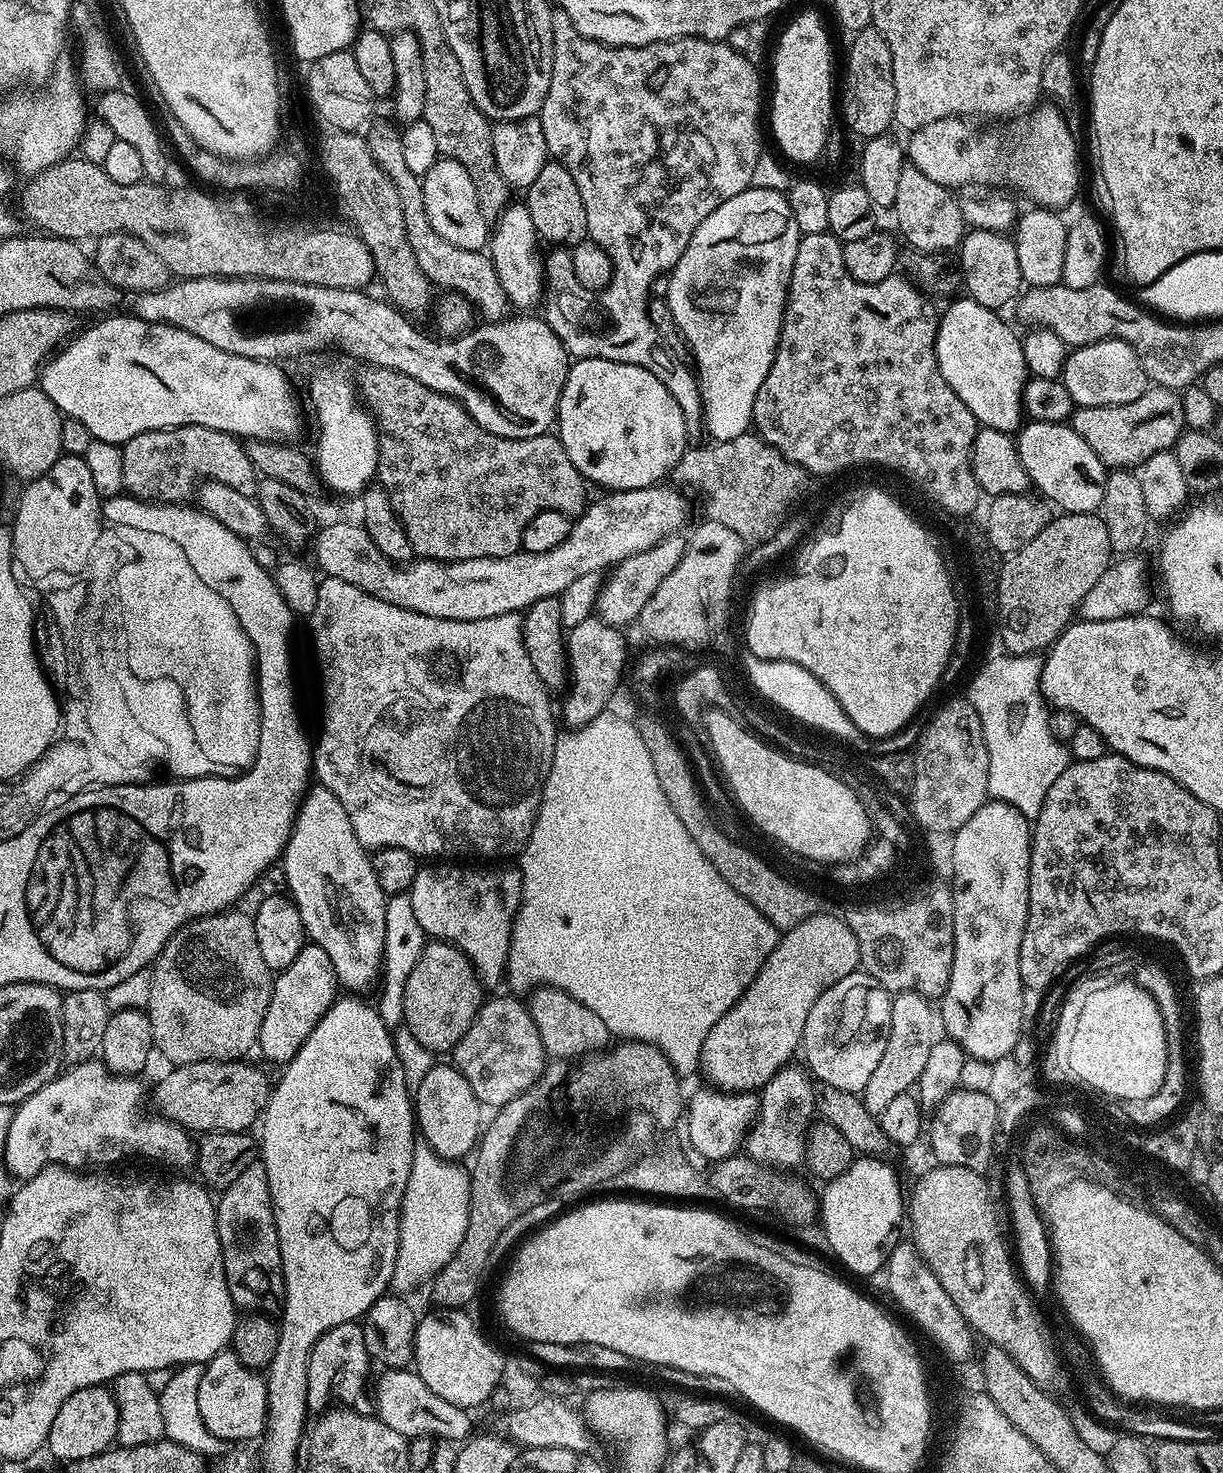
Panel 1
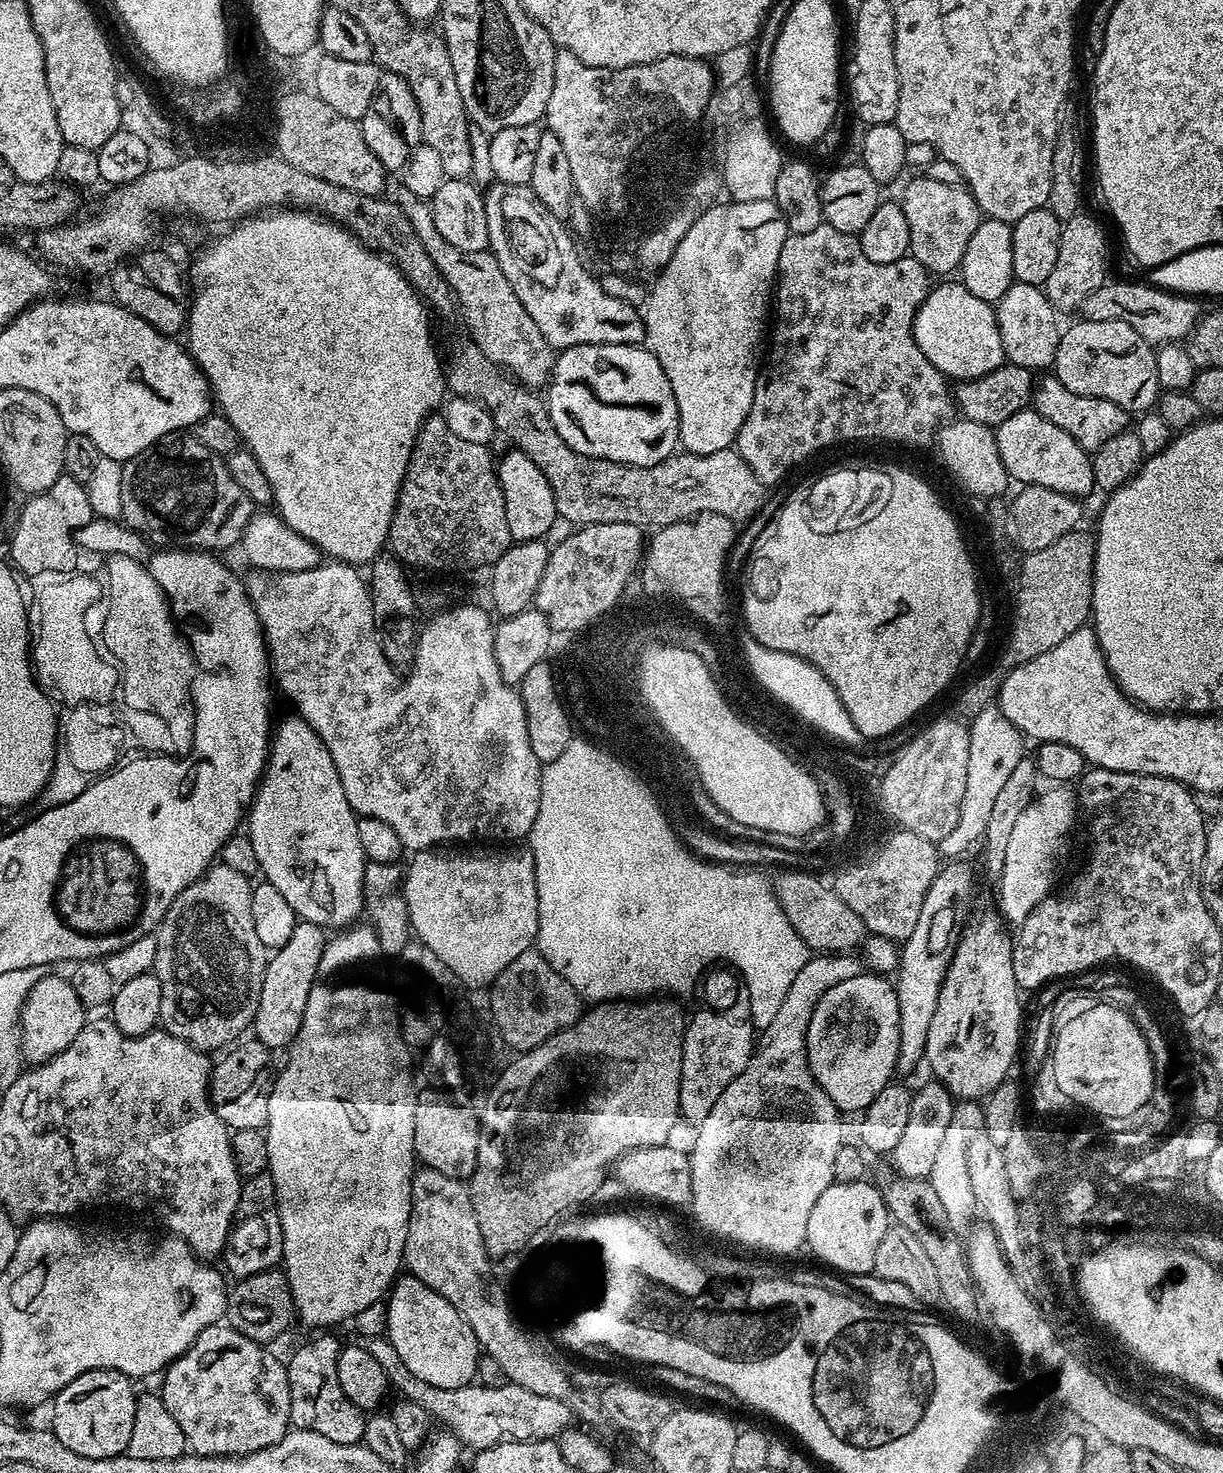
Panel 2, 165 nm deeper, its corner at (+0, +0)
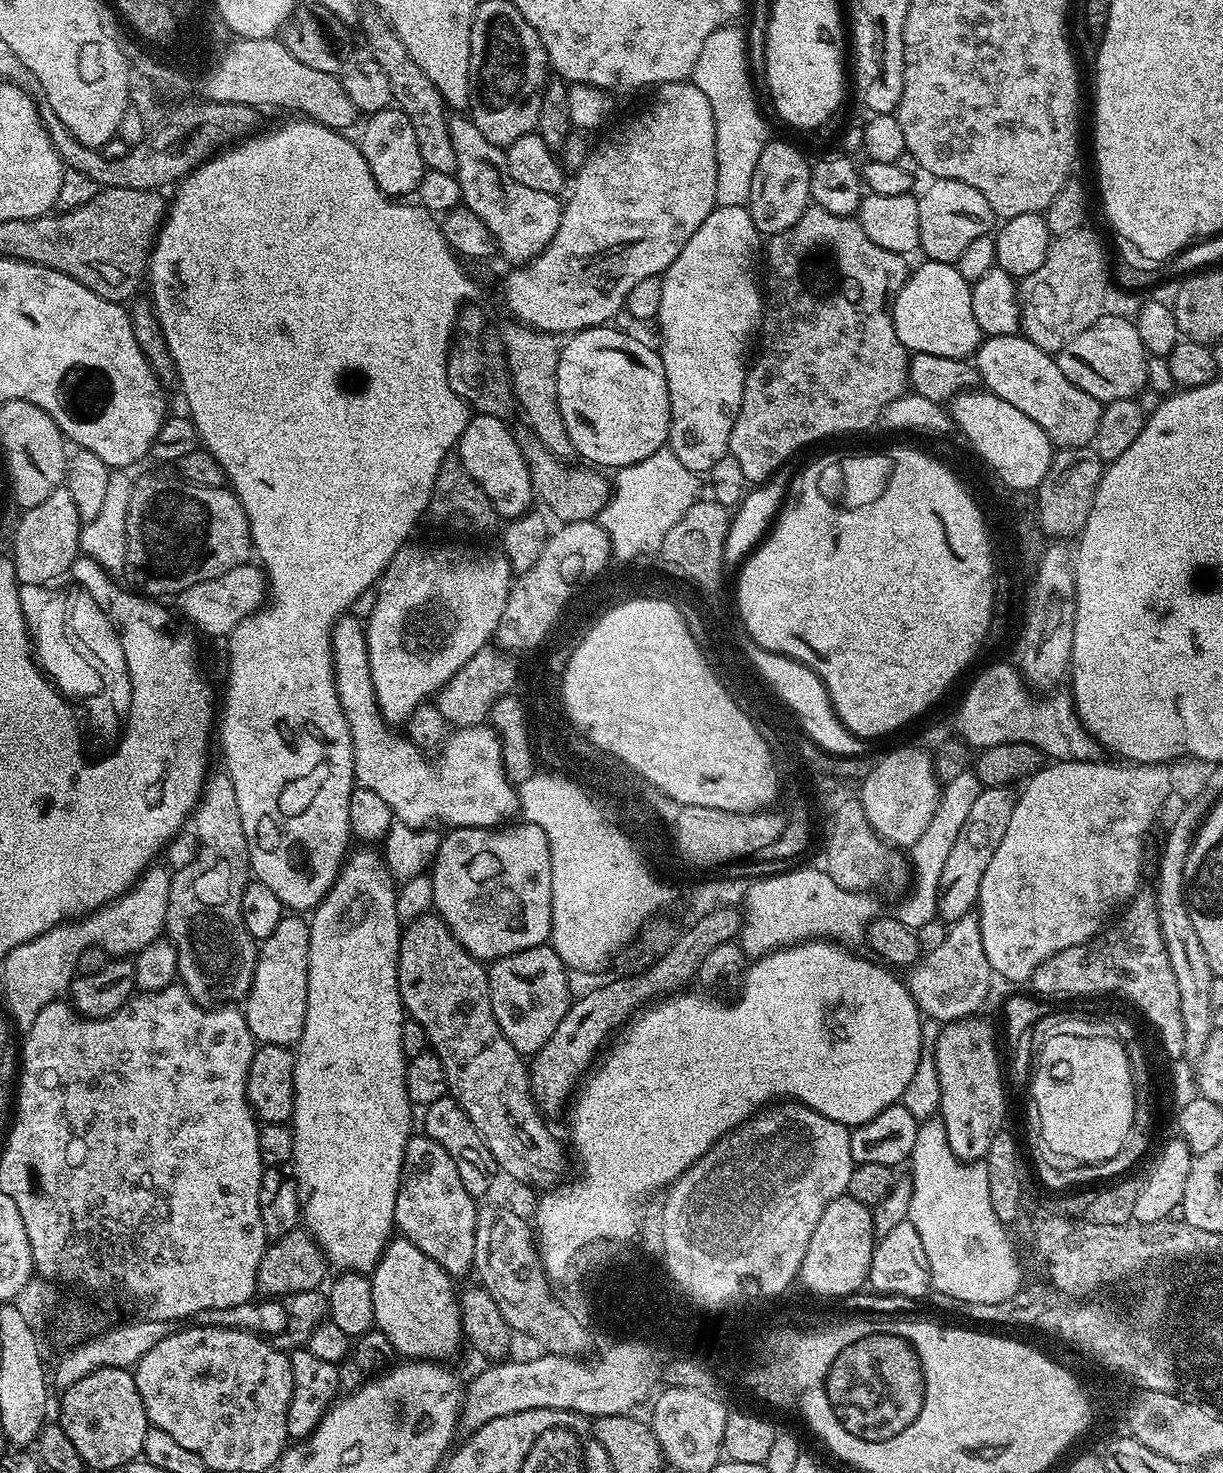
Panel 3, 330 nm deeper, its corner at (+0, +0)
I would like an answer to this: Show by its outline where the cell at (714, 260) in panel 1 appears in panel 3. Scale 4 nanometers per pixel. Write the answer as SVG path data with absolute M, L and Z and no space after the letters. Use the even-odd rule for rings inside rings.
M717 206L708 215L706 222L702 222L702 226L698 226L698 230L694 230L690 242L686 242L686 246L682 246L678 258L674 258L674 262L662 274L662 306L658 306L658 314L656 315L654 324L655 327L660 327L658 351L662 366L666 370L666 386L670 394L670 430L668 431L667 447L671 448L679 462L682 462L682 465L686 466L686 469L697 474L708 474L720 458L728 455L730 430L734 430L734 418L738 418L738 410L742 406L744 383L748 377L748 369L750 367L750 353L753 351L754 345L761 335L764 323L762 284L761 281L760 284L756 281L756 251L759 248L761 251L762 237L754 226L747 207L726 206L722 208Z

